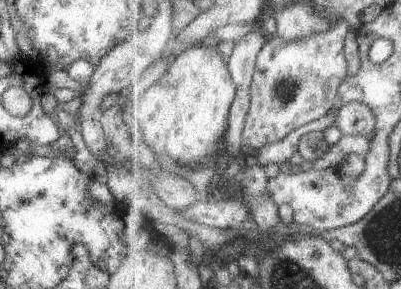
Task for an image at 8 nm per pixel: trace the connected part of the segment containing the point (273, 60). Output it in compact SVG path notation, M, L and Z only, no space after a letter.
M341 20L334 24L334 28L326 33L317 33L306 37L305 40L287 42L278 34L271 36L258 58L258 69L255 73L252 88L252 107L244 132L246 147L262 149L265 145L282 141L294 130L306 124L326 117L331 110L340 103L340 89L350 77L349 62L345 54L345 40L352 26L348 20Z

